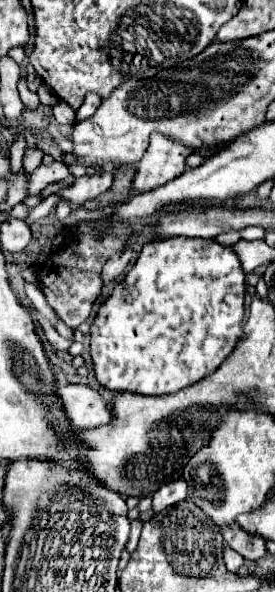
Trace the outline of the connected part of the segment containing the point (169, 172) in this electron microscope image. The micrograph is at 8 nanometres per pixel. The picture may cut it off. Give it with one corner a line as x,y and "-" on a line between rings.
151,133
151,143
143,159
137,163
133,189
137,193
151,191
165,185
167,181
185,173
185,159
193,153
179,141
171,141
161,133

